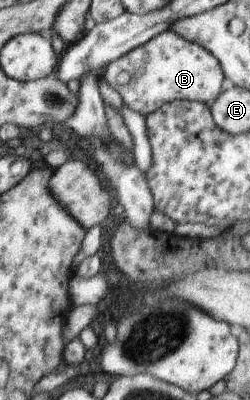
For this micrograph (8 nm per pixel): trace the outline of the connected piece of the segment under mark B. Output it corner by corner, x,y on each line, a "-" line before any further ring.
169,29
108,63
102,79
121,95
122,103
145,117
164,103
177,100
212,104
223,89
225,76
210,51

